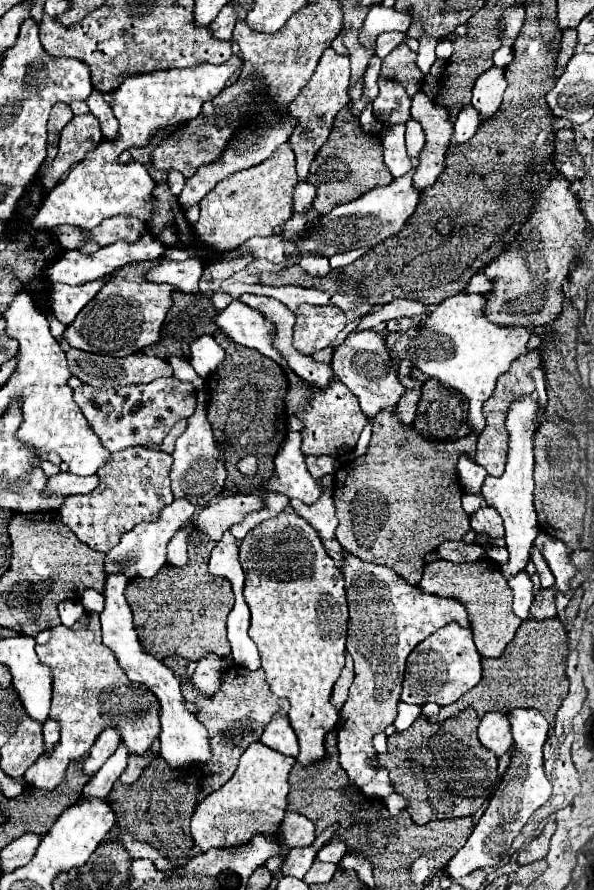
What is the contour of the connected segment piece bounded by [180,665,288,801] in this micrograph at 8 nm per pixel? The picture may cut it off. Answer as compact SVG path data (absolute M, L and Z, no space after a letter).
M230 665L224 675L222 675L222 685L214 695L204 695L192 685L192 677L182 677L182 695L186 701L194 701L200 707L200 713L196 717L204 723L204 727L210 733L210 745L214 759L208 765L194 765L192 773L198 779L198 801L202 801L208 793L216 791L222 787L232 773L236 771L236 765L254 741L260 741L260 733L266 729L266 725L276 717L276 715L286 715L288 713L288 701L276 697L264 677L264 669L250 671L240 665Z

